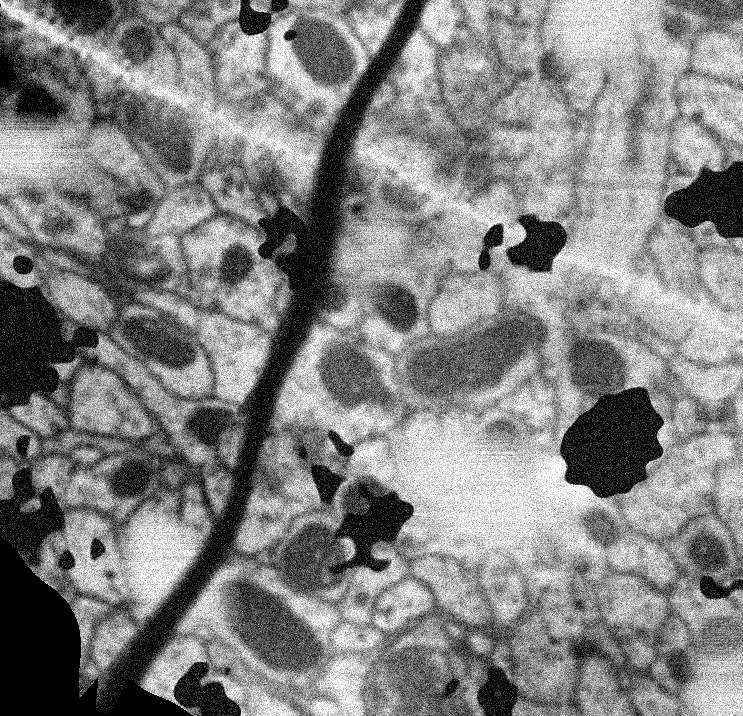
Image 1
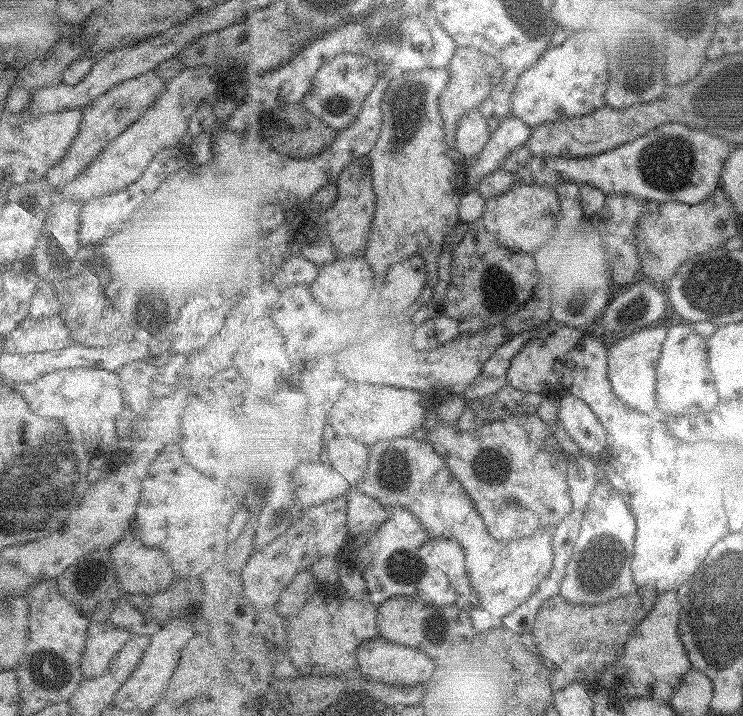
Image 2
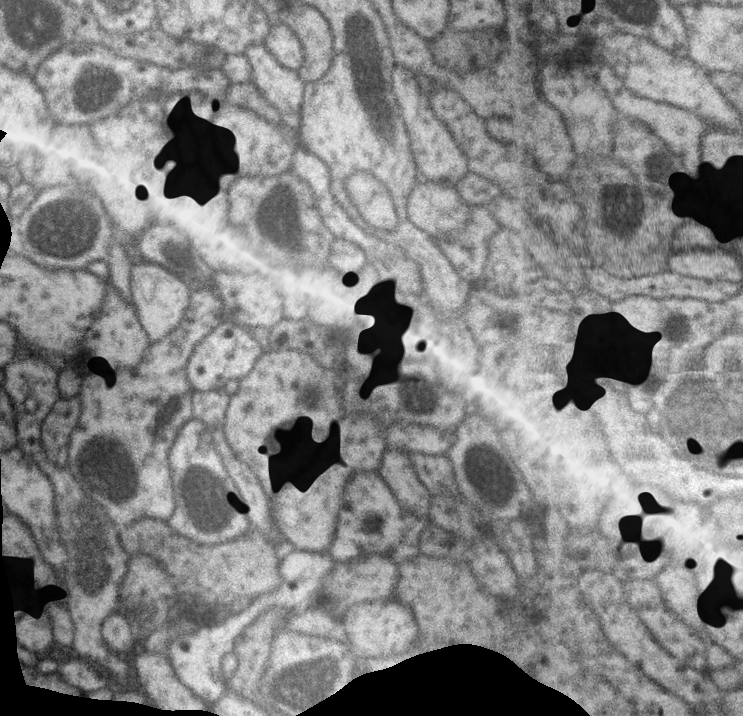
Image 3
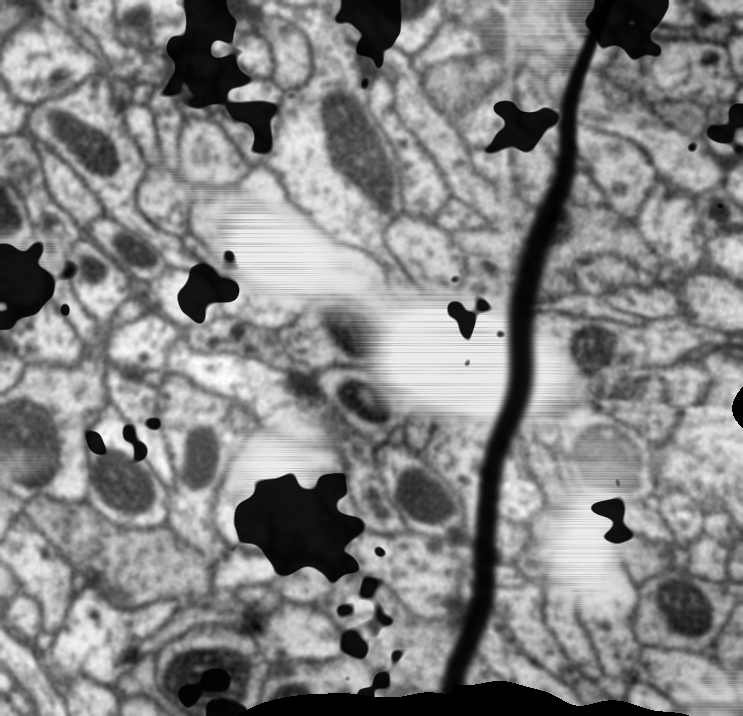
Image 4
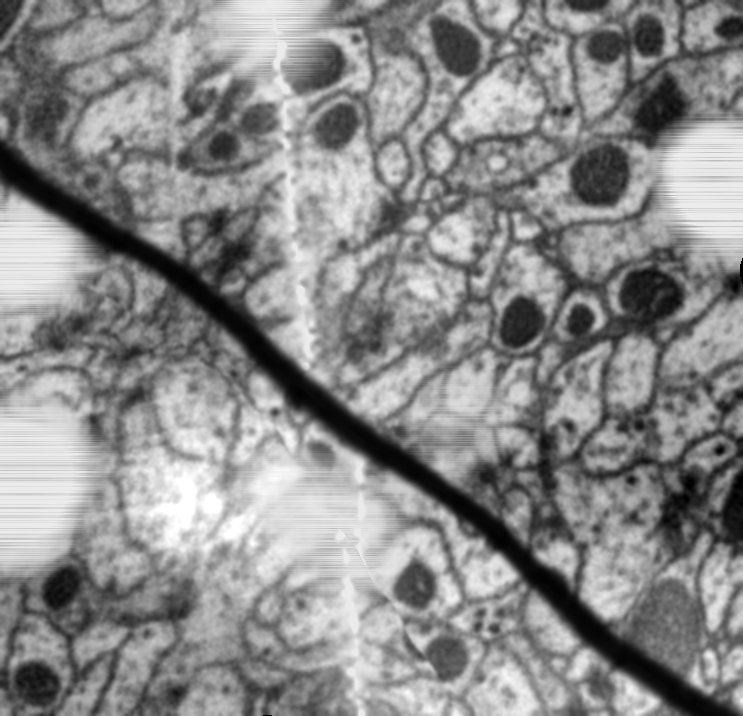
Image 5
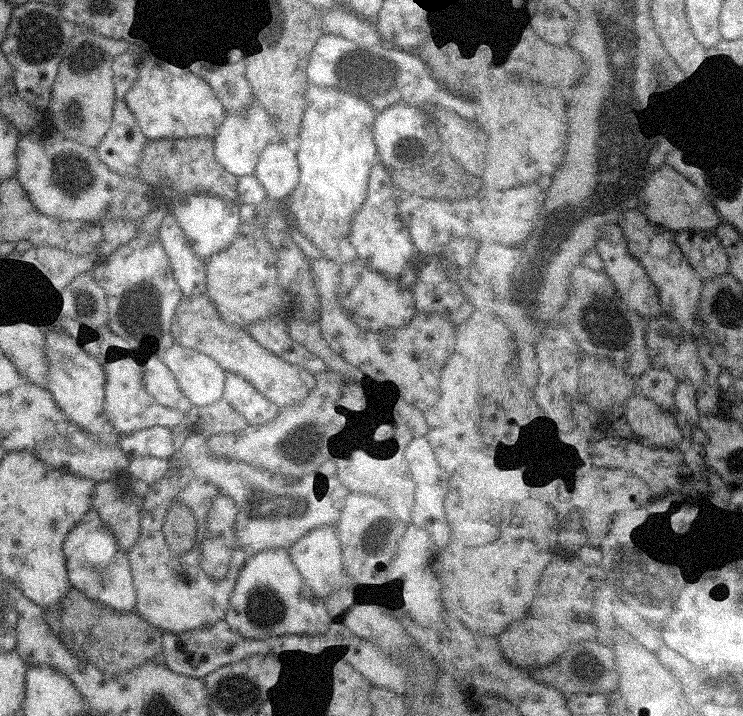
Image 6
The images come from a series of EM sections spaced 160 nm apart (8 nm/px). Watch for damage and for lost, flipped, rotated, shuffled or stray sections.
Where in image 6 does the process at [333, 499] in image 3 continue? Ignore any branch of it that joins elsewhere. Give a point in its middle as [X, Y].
[273, 513]

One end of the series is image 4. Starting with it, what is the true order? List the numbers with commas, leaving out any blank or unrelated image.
4, 3, 2, 5, 6, 1

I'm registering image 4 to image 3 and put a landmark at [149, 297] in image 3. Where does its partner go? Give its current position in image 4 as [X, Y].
[86, 276]

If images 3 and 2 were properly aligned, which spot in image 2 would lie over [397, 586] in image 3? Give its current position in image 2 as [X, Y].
[377, 634]

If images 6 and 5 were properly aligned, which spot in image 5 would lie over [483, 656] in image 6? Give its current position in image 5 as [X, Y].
[168, 575]

